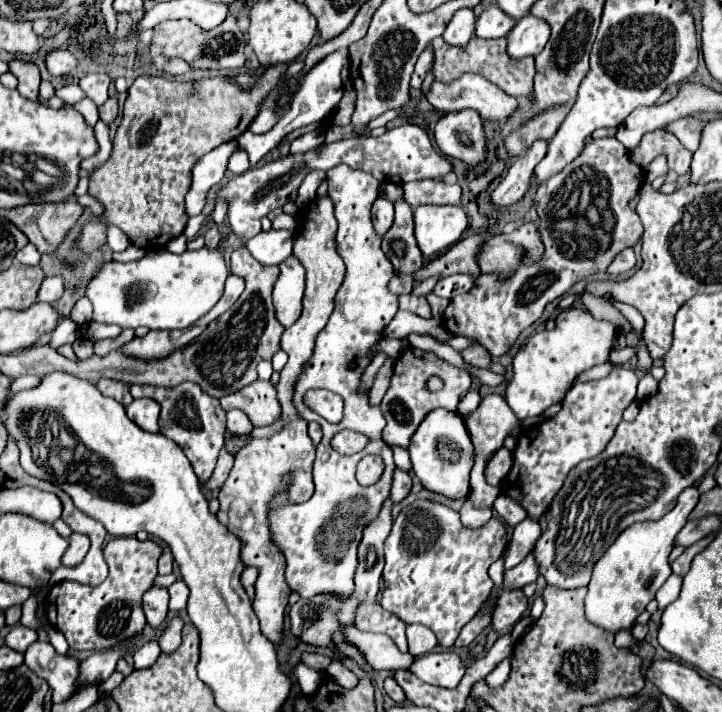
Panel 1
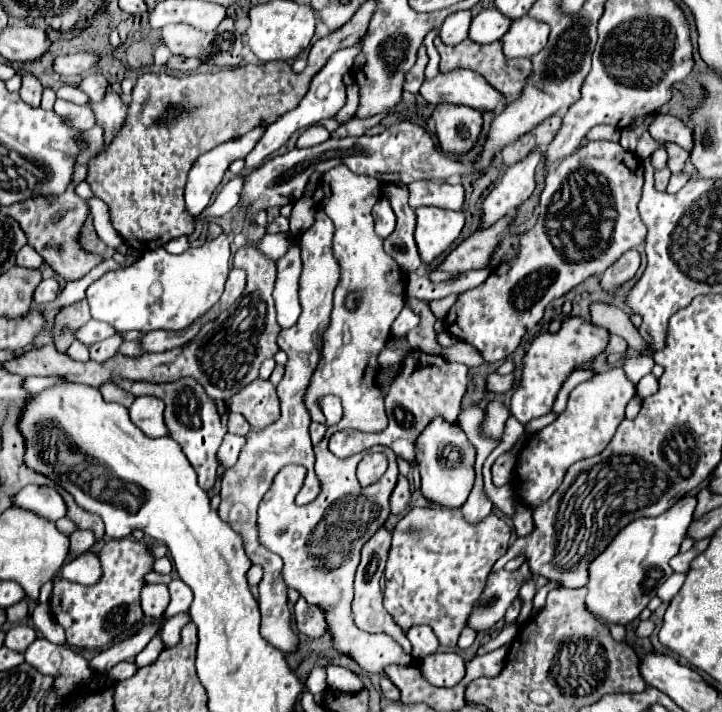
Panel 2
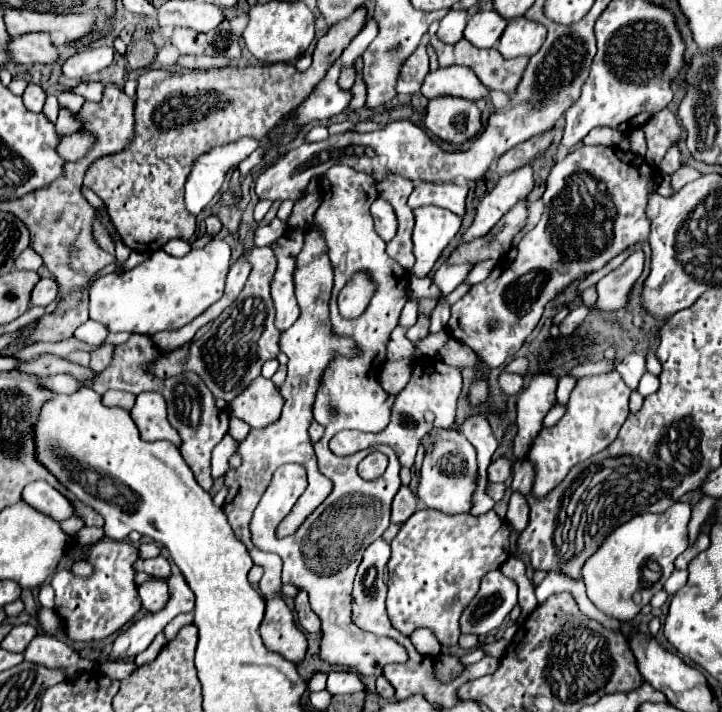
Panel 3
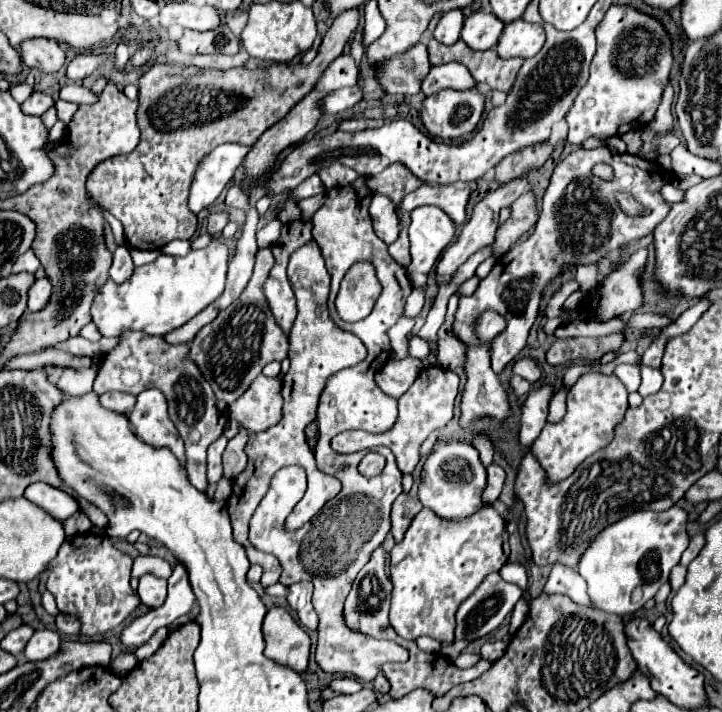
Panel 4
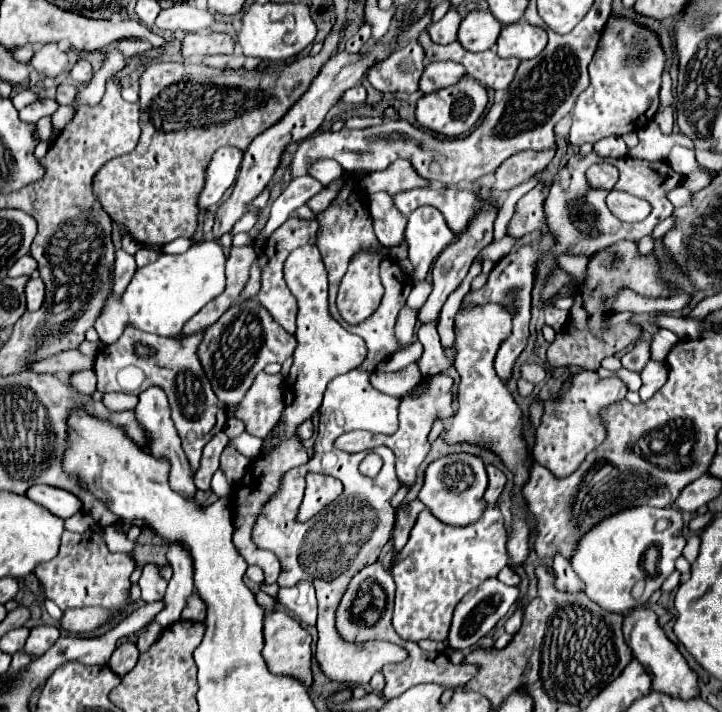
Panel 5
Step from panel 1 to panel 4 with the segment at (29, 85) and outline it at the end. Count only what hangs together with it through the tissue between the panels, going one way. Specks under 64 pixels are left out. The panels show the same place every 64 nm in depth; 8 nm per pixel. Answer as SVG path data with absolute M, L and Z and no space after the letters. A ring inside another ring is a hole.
M34 92L24 104L22 104L22 112L28 116L42 116L48 108L54 106L54 98L42 94L42 92Z

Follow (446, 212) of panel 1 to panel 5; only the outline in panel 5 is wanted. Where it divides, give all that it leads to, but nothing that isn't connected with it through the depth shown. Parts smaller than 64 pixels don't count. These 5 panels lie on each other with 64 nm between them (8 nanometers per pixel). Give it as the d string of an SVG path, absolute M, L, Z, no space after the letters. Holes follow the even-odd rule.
M420 206L408 216L408 226L404 240L408 244L408 258L414 264L416 280L424 280L432 268L436 256L454 240L456 236L448 228L444 216L432 206Z

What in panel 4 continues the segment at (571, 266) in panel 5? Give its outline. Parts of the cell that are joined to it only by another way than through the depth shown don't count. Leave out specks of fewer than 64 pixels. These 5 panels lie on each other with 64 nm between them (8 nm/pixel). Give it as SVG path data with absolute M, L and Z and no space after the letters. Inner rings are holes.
M572 264L572 268L568 268L572 274L574 274L574 278L576 278L576 282L580 284L580 290L582 290L582 294L588 294L590 296L590 292L594 292L594 288L596 288L596 266L580 266L580 264Z

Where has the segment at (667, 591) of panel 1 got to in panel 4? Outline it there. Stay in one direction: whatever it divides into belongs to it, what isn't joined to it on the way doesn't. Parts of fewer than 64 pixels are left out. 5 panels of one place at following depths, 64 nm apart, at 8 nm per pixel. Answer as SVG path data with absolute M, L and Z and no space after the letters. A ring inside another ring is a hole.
M682 564L674 566L674 570L672 570L672 574L670 574L672 590L678 590L678 588L684 584L684 580L686 580L686 566L682 566Z

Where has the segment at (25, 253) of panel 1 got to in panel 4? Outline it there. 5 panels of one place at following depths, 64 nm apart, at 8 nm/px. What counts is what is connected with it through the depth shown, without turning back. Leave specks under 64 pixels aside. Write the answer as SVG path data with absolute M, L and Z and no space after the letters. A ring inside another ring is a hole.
M28 250L26 254L22 254L22 256L14 262L12 272L14 272L14 274L20 274L20 272L30 272L30 274L34 274L38 268L40 268L40 260L36 260L34 252Z

